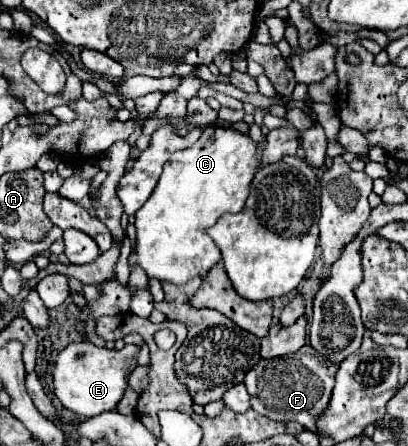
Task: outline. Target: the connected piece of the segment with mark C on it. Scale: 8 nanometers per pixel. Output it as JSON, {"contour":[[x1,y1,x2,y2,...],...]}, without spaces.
{"contour":[[221,125,205,127,201,137,191,147,171,155,171,159,163,167,155,191,145,201,145,205,135,213,137,251,131,253,129,265,131,267,139,265,141,269,145,269,149,277,157,277,159,281,165,279,171,283,187,283,197,275,203,277,221,259,221,251,215,245,215,241,207,235,207,229,213,227,221,215,243,209,257,169,259,169,257,143,247,133,241,133,233,127,221,127]]}

